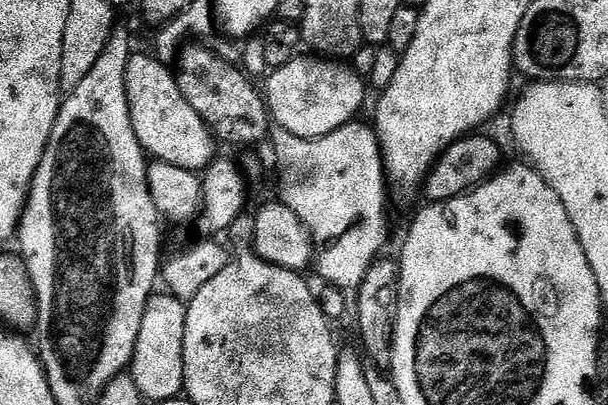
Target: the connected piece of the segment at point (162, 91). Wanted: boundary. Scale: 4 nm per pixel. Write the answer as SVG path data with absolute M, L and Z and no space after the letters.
M134 54L127 66L127 102L131 110L131 126L135 126L135 138L139 138L141 147L153 160L171 162L171 166L183 166L200 173L215 159L215 137L203 118L191 110L191 102L183 98L170 65L149 56Z

